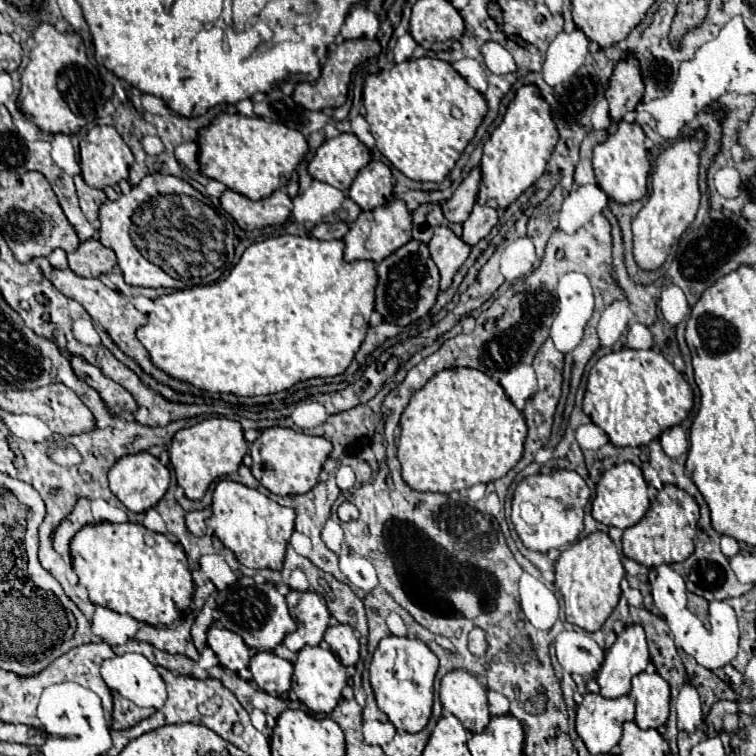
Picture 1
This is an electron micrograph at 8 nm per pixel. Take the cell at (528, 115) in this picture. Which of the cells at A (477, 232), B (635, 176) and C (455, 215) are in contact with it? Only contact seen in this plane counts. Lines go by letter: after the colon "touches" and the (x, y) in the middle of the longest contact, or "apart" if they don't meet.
A: touches (489, 206)
B: apart
C: touches (479, 183)

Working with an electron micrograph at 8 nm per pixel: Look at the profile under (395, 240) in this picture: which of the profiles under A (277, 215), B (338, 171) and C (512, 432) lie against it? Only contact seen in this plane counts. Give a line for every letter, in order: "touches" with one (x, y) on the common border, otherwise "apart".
A: apart
B: apart
C: apart

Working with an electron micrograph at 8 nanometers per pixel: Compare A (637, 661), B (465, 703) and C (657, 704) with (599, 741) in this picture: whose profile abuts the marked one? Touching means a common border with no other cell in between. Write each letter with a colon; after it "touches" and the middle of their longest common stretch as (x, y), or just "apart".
A: touches (612, 697)
B: apart
C: touches (634, 705)

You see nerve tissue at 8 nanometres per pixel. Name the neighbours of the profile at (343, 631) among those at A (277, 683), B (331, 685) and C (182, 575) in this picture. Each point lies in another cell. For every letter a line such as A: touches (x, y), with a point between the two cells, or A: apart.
A: apart
B: touches (334, 654)
C: apart

